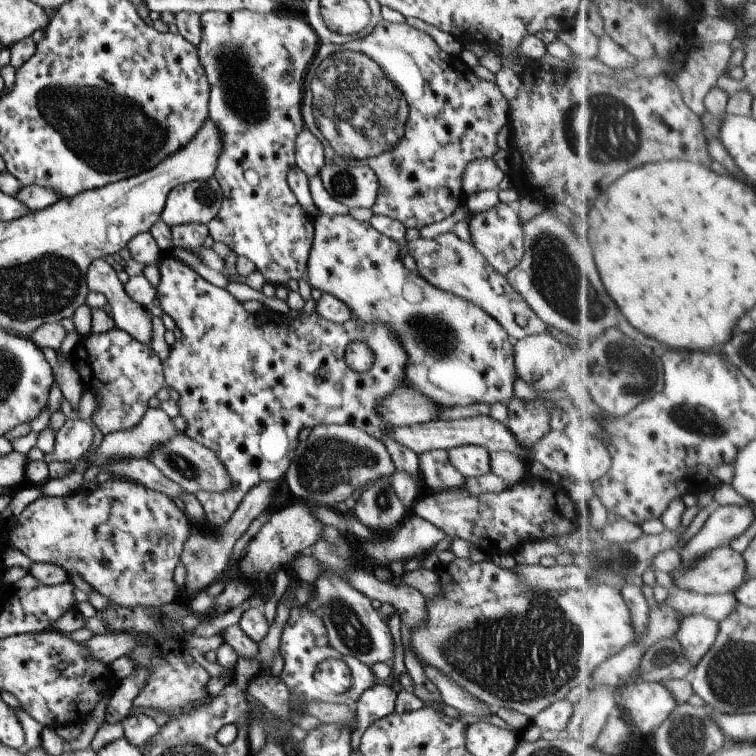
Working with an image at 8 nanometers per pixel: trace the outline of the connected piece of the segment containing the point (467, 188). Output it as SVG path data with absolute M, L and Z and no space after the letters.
M481 158L473 160L468 163L468 166L464 169L464 176L462 176L462 190L469 196L475 192L485 190L499 191L498 184L502 182L505 173L498 167L492 158Z

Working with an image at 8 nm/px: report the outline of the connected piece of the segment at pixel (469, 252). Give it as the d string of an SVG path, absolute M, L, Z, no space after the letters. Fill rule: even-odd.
M443 233L430 240L419 237L406 241L401 244L401 248L403 246L410 250L409 254L416 260L417 270L426 282L482 308L508 332L512 341L547 332L548 326L534 314L530 306L524 302L524 298L510 286L507 277L500 274L472 243L461 240L454 233Z

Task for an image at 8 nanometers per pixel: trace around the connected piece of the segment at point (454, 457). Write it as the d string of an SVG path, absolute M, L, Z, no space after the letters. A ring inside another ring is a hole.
M462 445L447 450L449 461L466 477L490 473L489 451L478 445Z

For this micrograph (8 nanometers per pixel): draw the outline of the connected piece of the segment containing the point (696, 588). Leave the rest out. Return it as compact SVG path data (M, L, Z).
M726 544L704 556L694 568L680 566L673 577L678 588L698 594L735 593L746 581L748 561Z

